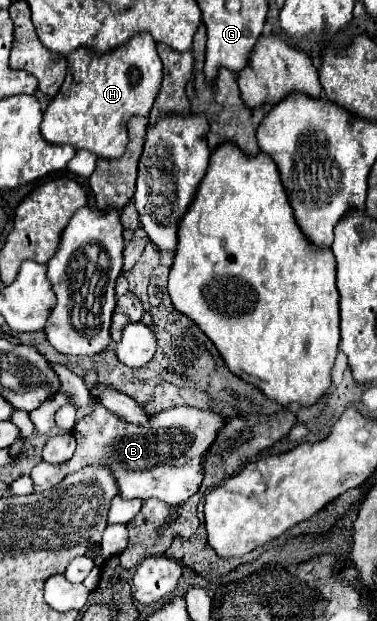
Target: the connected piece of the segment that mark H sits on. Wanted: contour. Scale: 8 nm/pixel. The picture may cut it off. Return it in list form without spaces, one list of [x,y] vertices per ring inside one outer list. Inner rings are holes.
[[[136,34],[128,38],[122,46],[98,54],[86,46],[80,46],[68,54],[68,74],[58,94],[50,100],[44,110],[44,120],[40,124],[42,136],[46,142],[54,144],[70,144],[76,150],[88,150],[100,158],[118,158],[124,152],[128,142],[126,122],[130,116],[148,116],[154,104],[154,98],[160,88],[162,78],[162,62],[156,52],[156,44],[150,34]]]

